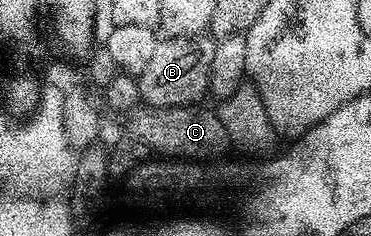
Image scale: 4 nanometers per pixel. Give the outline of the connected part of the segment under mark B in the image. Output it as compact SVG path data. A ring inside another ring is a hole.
M203 38L159 39L152 46L152 54L140 66L135 78L138 99L144 105L156 104L159 109L173 104L182 104L185 100L201 97L206 91L206 75L208 74L208 54L211 41Z

